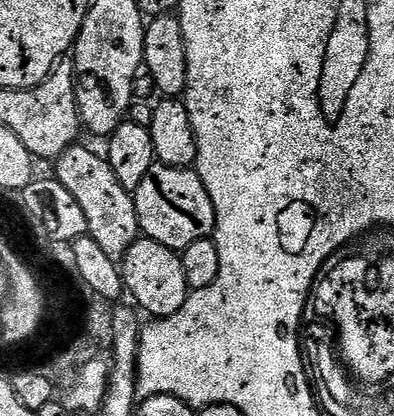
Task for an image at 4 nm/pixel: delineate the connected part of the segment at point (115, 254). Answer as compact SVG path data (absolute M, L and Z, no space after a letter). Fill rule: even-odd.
M80 146L66 149L54 160L54 178L70 192L74 201L78 201L82 213L86 213L87 236L98 243L107 257L123 260L130 245L134 245L134 241L142 235L133 192L122 189L122 181L114 177L114 169L110 169L107 158L101 152L99 155L88 147Z

